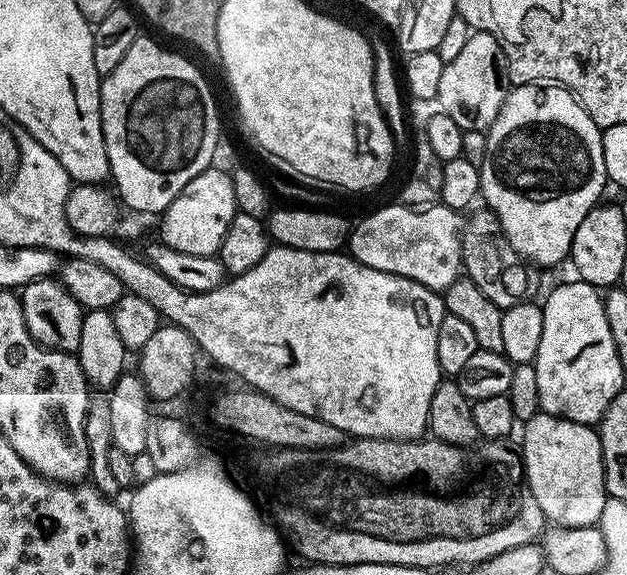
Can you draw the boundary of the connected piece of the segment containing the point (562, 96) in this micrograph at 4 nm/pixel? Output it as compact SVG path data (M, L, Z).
M532 84L529 86L514 87L508 93L505 104L499 109L497 120L486 131L487 147L485 148L485 160L479 167L479 189L481 198L486 209L489 209L497 215L501 228L505 232L505 236L509 240L509 244L513 244L513 248L520 256L534 264L536 267L555 266L558 262L566 263L571 253L571 245L573 244L573 236L577 236L577 228L581 228L581 220L585 220L585 216L589 216L589 212L595 206L600 205L603 189L609 186L607 173L605 172L605 156L603 155L603 130L589 116L589 112L579 103L578 97L572 94L566 86L558 84Z

